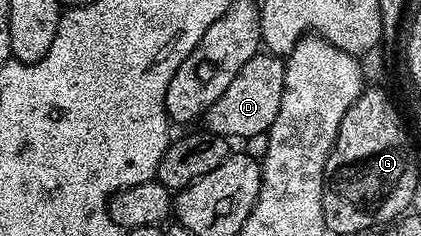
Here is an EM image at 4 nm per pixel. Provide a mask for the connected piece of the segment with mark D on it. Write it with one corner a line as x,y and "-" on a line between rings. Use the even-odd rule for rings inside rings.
260,51
255,54
241,71
237,71
237,79
229,83
225,95
209,107
205,114
206,132
216,133
218,137
228,139
246,139
258,133
267,133
281,111
281,95
285,91
285,71
287,66
282,56
270,51

